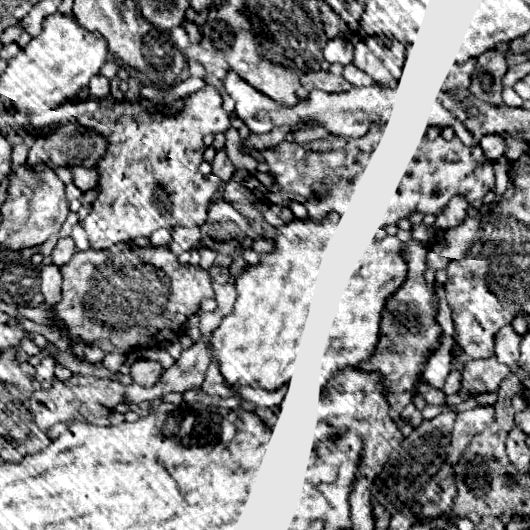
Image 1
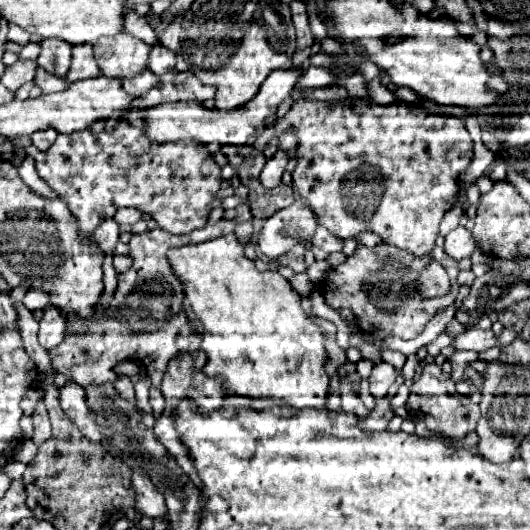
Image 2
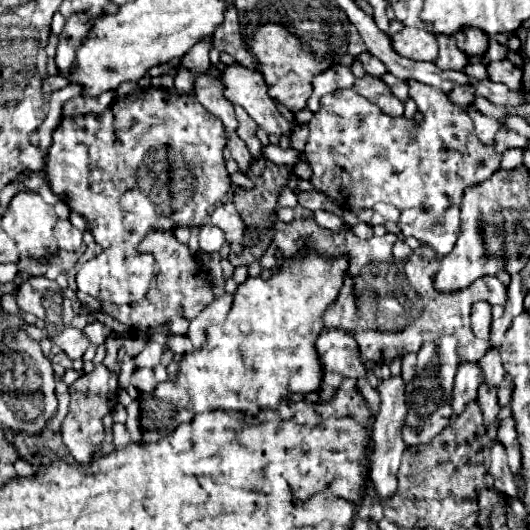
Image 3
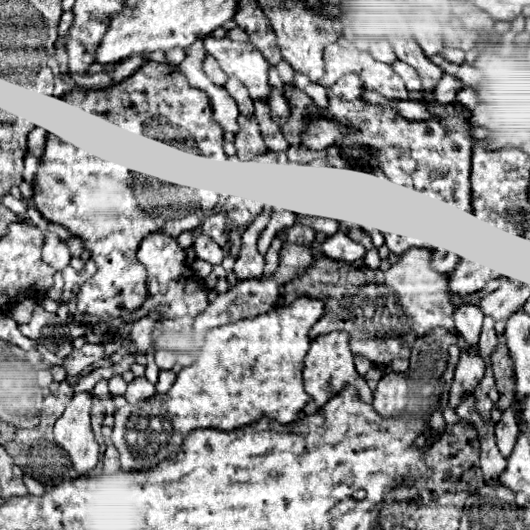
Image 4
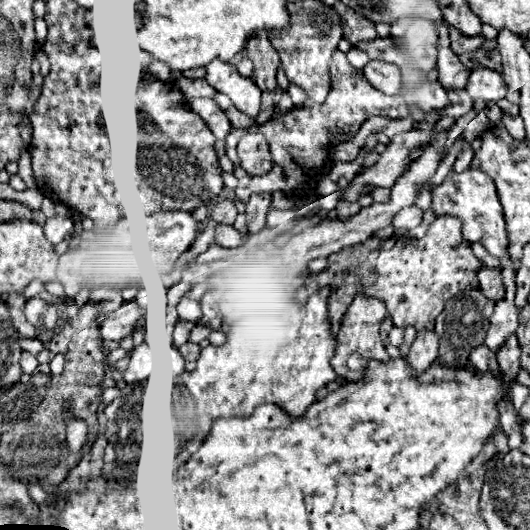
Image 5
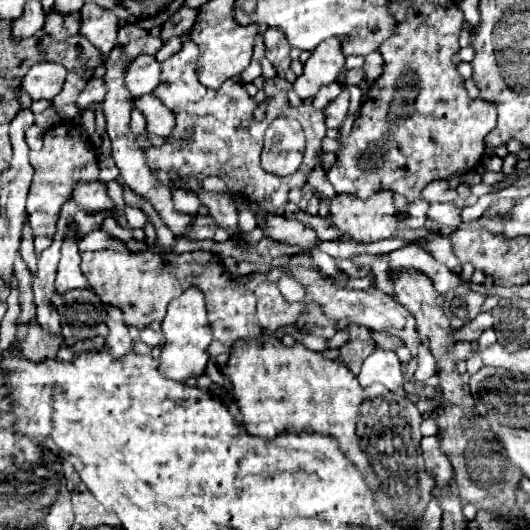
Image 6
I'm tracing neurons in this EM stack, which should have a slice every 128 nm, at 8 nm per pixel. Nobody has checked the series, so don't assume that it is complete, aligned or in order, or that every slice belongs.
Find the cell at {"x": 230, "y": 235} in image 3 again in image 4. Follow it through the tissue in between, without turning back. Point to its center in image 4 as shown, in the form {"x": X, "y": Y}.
{"x": 214, "y": 226}

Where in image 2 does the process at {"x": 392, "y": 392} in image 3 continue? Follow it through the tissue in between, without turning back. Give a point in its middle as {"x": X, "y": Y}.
{"x": 149, "y": 503}

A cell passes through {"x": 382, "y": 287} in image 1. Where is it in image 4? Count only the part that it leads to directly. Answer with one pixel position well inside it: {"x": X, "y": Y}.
{"x": 250, "y": 372}

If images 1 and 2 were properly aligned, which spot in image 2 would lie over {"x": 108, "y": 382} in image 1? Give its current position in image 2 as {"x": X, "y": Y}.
{"x": 411, "y": 387}

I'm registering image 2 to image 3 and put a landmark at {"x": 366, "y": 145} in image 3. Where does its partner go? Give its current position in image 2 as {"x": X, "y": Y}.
{"x": 163, "y": 145}

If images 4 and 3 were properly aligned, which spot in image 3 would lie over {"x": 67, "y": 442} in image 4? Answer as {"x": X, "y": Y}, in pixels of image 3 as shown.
{"x": 70, "y": 433}

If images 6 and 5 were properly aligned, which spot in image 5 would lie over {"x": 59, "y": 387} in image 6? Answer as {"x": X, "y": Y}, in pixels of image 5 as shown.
{"x": 490, "y": 381}

